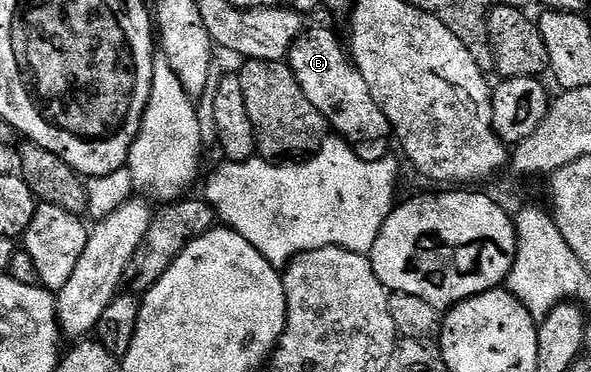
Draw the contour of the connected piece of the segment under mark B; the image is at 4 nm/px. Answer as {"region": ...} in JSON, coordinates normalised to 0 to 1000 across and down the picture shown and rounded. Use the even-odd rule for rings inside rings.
{"region":[[[538,75],[506,94],[492,121],[487,175],[513,245],[514,263],[545,304],[553,336],[565,344],[574,368],[587,379],[646,376],[662,363],[657,317],[646,301],[646,285],[633,263],[623,220],[606,196],[606,180],[589,148],[587,132],[562,97],[555,78]]]}

